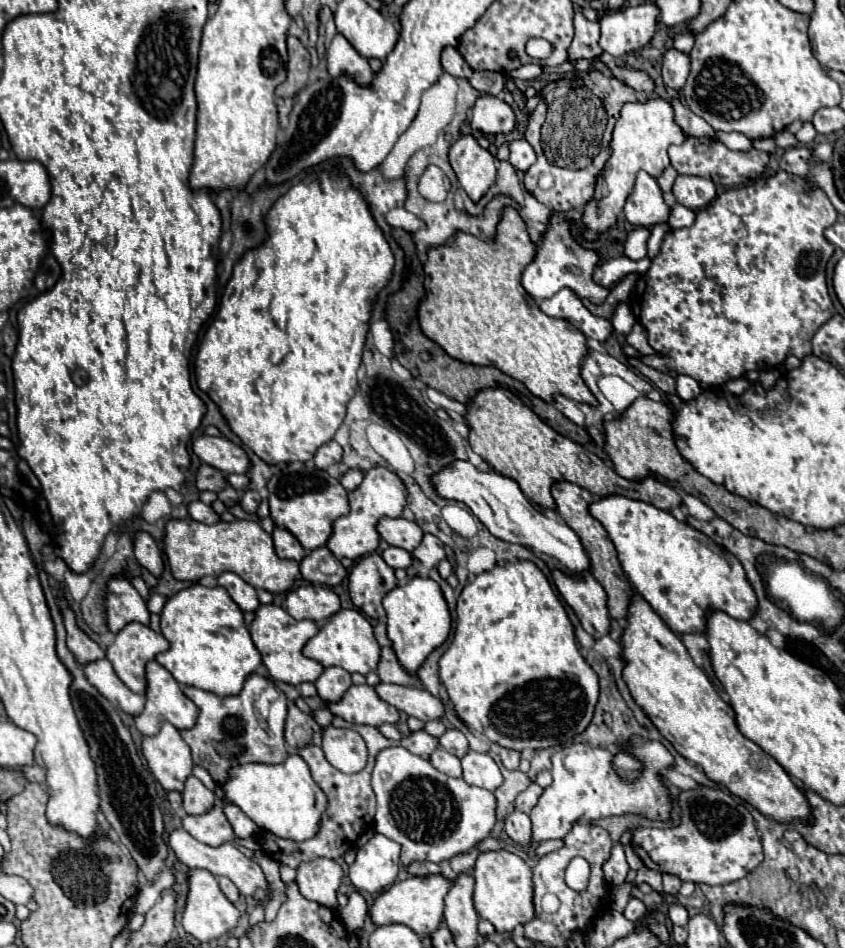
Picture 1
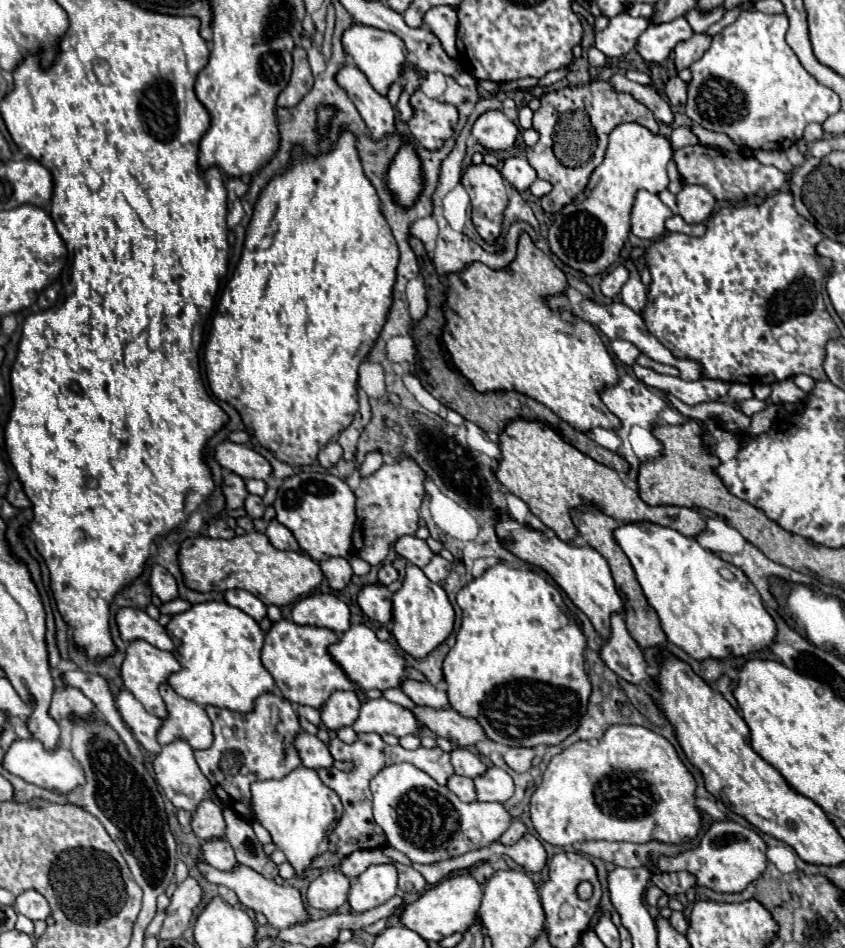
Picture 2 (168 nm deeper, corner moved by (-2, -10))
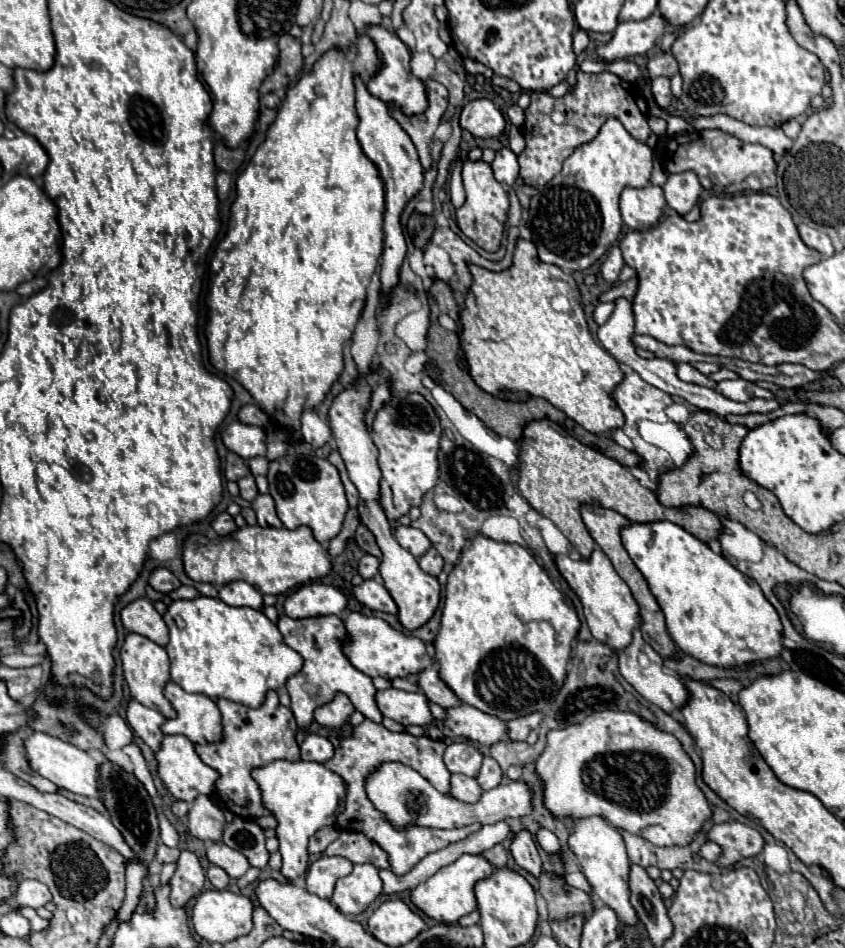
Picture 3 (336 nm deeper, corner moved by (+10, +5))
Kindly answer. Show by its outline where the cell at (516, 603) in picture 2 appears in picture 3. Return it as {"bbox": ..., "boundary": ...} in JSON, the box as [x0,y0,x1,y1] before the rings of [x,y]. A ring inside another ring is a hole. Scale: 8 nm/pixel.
{"bbox":[434,536,580,722],"boundary":[[[476,536],[448,576],[440,632],[434,640],[434,660],[440,666],[440,678],[460,702],[496,716],[502,722],[510,722],[532,712],[544,712],[560,692],[566,682],[572,640],[578,628],[580,620],[576,610],[564,602],[560,590],[540,568],[530,550],[518,544]]]}

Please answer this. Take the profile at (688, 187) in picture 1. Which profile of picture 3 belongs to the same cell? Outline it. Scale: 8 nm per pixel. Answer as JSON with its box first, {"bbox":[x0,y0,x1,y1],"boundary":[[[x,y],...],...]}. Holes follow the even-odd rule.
{"bbox":[662,172,702,214],"boundary":[[[680,172],[680,174],[670,174],[666,184],[662,186],[666,204],[676,210],[678,214],[690,212],[692,206],[698,204],[702,186],[698,182],[698,176],[694,172]]]}

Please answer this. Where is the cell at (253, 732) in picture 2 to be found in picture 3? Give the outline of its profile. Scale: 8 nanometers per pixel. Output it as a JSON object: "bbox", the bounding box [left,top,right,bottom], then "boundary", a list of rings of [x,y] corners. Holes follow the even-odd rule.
{"bbox":[196,690,300,820],"boundary":[[[270,690],[266,694],[266,700],[258,708],[248,708],[244,704],[218,698],[214,700],[220,714],[222,714],[222,738],[212,744],[196,744],[196,754],[204,764],[208,764],[212,770],[216,770],[220,776],[214,784],[216,796],[224,802],[224,806],[244,818],[254,820],[256,816],[270,814],[260,800],[260,788],[252,780],[250,770],[256,766],[266,766],[274,760],[300,760],[298,750],[298,724],[294,714],[278,702],[278,694]]]}

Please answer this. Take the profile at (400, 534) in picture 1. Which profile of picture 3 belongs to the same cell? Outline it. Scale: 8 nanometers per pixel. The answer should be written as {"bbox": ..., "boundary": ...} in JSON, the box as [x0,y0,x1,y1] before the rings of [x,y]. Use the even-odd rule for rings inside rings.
{"bbox":[394,526,430,558],"boundary":[[[398,526],[394,536],[396,536],[398,544],[402,548],[406,548],[408,552],[412,552],[412,556],[416,556],[416,558],[420,558],[430,548],[428,538],[420,530],[416,530],[412,526]]]}

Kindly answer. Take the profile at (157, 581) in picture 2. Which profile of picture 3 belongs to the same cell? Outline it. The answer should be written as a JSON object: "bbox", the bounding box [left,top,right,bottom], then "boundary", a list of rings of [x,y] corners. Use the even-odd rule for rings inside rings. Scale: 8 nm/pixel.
{"bbox":[150,568,180,594],"boundary":[[[156,568],[152,574],[150,574],[150,586],[154,588],[154,590],[158,590],[158,592],[162,592],[162,594],[166,594],[166,592],[170,592],[170,590],[176,590],[178,586],[180,586],[180,582],[178,582],[178,578],[168,570],[168,568]]]}

